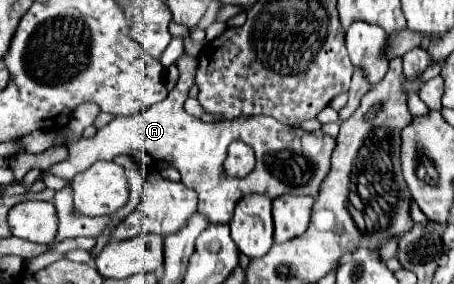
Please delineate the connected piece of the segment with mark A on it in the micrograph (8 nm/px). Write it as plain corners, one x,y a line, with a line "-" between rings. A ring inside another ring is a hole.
182,54
176,60
176,66
180,70
178,84
174,86
174,90
168,92
162,102
150,106
148,110
136,116
114,116
114,120
100,128
94,138
82,136
72,140
72,130
68,126
62,128
60,134
64,138
64,144
70,144
70,158
60,164
54,164
48,170
64,180
72,180
78,172
84,172
98,160
112,160
120,154
134,158
150,156
150,170
164,170
170,164
182,174
182,182
188,188
196,190
196,194
200,196
198,210
202,216
208,218
210,224
228,224
234,214
236,200
244,194
260,192
268,194
270,198
282,194
318,194
320,182
330,172
330,154
336,144
332,136
324,134
322,130
318,130
316,134
306,132
302,128
292,128
262,114
240,116
220,124
202,122
200,118
194,118
184,110
188,90
196,84
194,78
198,60
196,56
-
234,140
248,144
256,154
256,166
244,178
236,178
222,172
228,146

